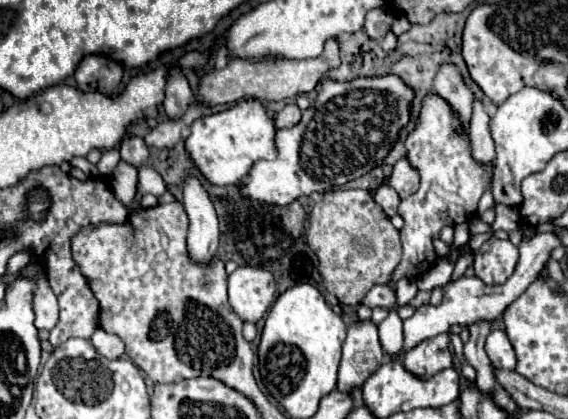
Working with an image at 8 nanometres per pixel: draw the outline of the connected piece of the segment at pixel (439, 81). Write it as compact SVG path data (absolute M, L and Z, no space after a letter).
M442 64L434 76L434 92L438 96L442 96L444 100L448 100L460 114L464 128L468 128L470 122L470 114L472 114L472 90L468 88L468 84L462 78L462 72L458 70L458 66L450 66L450 64Z

